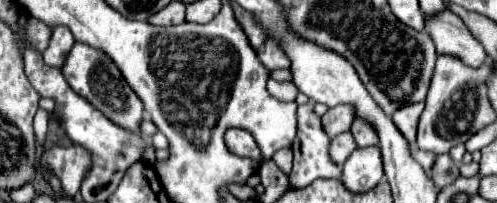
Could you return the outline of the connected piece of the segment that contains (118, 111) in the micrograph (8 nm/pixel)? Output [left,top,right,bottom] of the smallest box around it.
[62,42,142,134]

